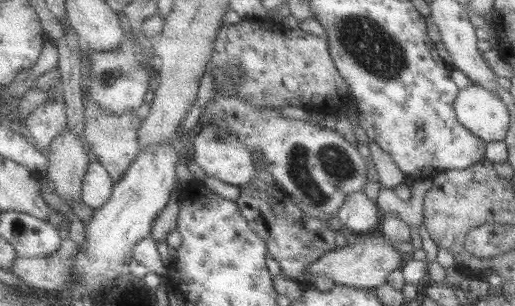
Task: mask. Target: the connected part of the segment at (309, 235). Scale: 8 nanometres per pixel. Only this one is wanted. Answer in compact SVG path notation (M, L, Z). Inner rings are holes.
M256 177L249 185L237 187L232 196L240 205L251 228L267 240L271 256L281 263L284 274L292 279L305 278L311 264L318 262L327 252L340 248L338 230L328 220L314 218L304 212L302 206L294 202L293 194L280 187L278 182L270 183Z

